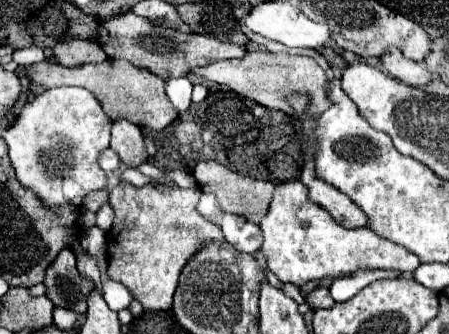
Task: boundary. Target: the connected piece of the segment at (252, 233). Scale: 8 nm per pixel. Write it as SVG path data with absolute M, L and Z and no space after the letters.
M208 201L208 207L202 209L200 213L204 217L208 217L210 221L214 221L216 225L222 227L224 239L236 247L242 253L256 253L262 247L262 231L258 225L242 219L240 215L232 215L232 213L216 213L214 211L214 201Z

